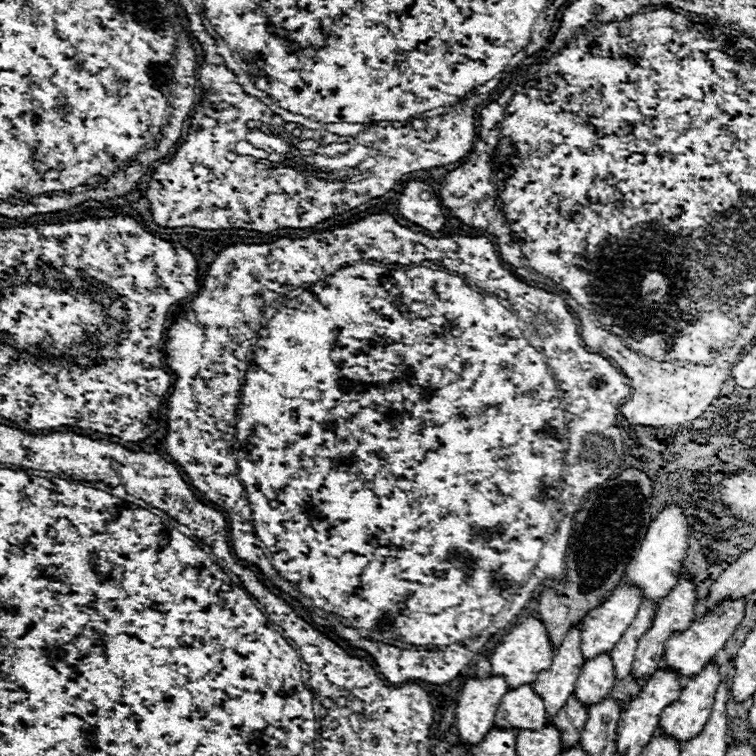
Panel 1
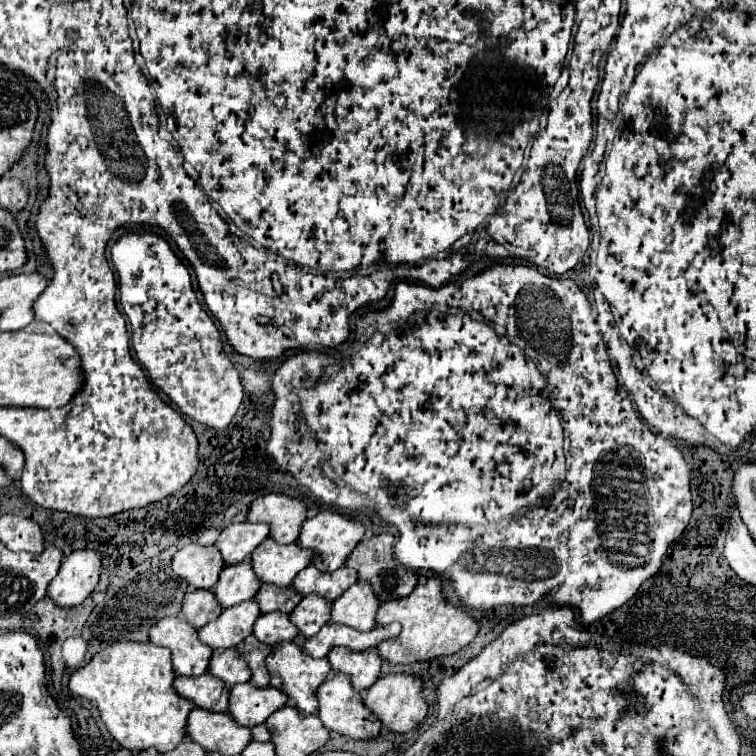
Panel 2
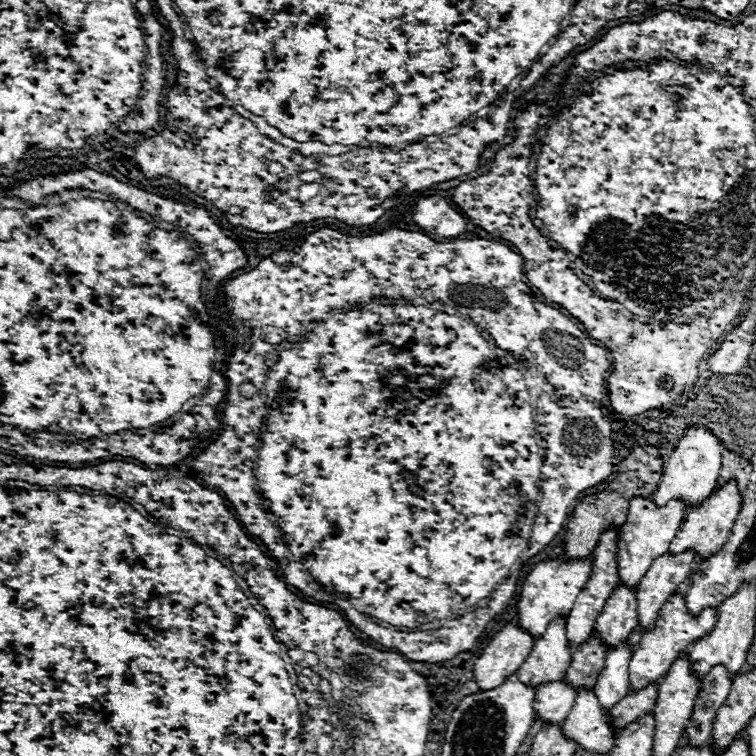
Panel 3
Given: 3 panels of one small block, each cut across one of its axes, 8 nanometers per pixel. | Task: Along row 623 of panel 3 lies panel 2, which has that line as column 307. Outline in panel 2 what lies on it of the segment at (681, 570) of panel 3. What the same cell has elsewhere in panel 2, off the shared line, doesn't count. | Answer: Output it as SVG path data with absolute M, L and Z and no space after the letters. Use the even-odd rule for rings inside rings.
M328 622L322 626L322 630L316 636L312 636L304 642L304 652L312 658L326 658L334 646L346 646L352 652L362 652L368 648L374 648L378 642L382 642L386 638L398 636L398 634L400 634L398 622L392 622L386 628L372 628L370 632L358 632L354 628Z

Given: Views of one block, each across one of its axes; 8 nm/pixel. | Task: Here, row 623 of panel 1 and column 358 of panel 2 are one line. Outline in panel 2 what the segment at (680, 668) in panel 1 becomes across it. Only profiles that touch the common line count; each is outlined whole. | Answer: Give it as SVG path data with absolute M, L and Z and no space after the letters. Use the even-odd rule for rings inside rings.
M336 674L330 676L318 690L316 690L316 698L318 698L318 718L322 720L322 724L330 730L336 732L340 736L346 736L350 740L370 740L376 738L382 724L380 720L362 704L362 696L360 692L356 692L350 686L350 680L346 678L346 674ZM372 722L372 724L370 724ZM372 726L372 732L370 732Z

